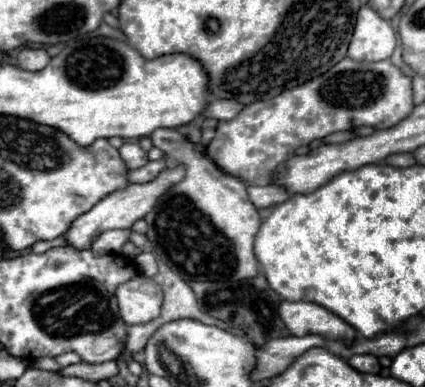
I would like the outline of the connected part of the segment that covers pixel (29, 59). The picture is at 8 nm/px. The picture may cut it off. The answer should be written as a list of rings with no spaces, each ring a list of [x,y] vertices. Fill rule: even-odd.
[[[23,48],[19,52],[19,66],[25,70],[41,70],[45,64],[49,64],[49,54],[43,48]]]

